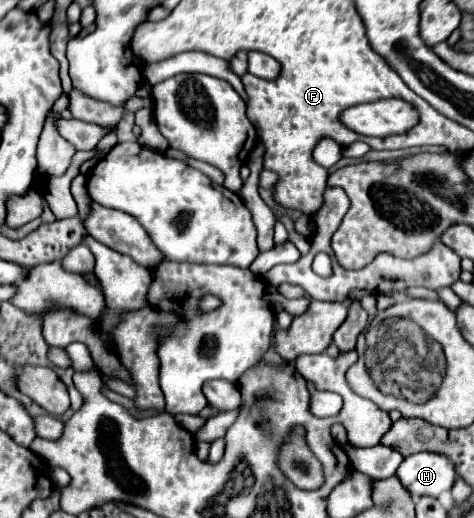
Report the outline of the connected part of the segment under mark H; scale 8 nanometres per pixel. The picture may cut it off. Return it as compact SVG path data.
M416 453L402 461L396 477L412 497L438 497L454 485L456 471L446 457L436 453Z

